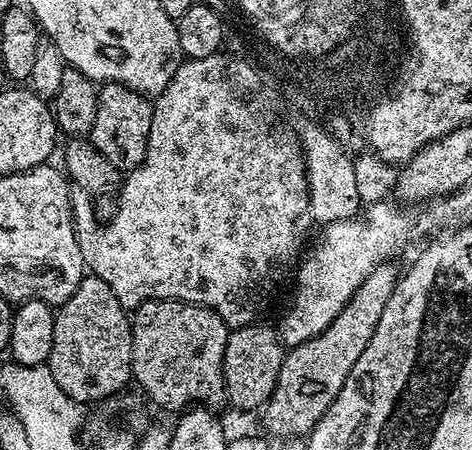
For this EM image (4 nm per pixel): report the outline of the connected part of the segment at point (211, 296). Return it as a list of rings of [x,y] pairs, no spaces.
[[[216,54],[202,59],[185,59],[167,89],[163,89],[161,94],[156,96],[151,117],[151,133],[147,137],[147,153],[141,164],[124,176],[117,195],[118,212],[115,217],[111,218],[108,224],[101,224],[95,219],[90,196],[80,189],[72,192],[73,228],[77,234],[79,249],[83,253],[83,261],[92,274],[111,285],[111,293],[119,297],[119,305],[135,309],[148,299],[178,299],[184,303],[198,303],[200,307],[219,313],[221,320],[231,329],[251,327],[268,309],[277,286],[285,279],[285,274],[294,270],[306,246],[305,238],[308,237],[309,230],[315,227],[313,210],[309,207],[309,178],[305,172],[305,152],[301,150],[298,136],[294,132],[292,135],[284,122],[280,121],[273,129],[256,105],[245,103],[241,90],[244,86],[243,79],[244,75],[238,66],[230,66],[230,63]]]

